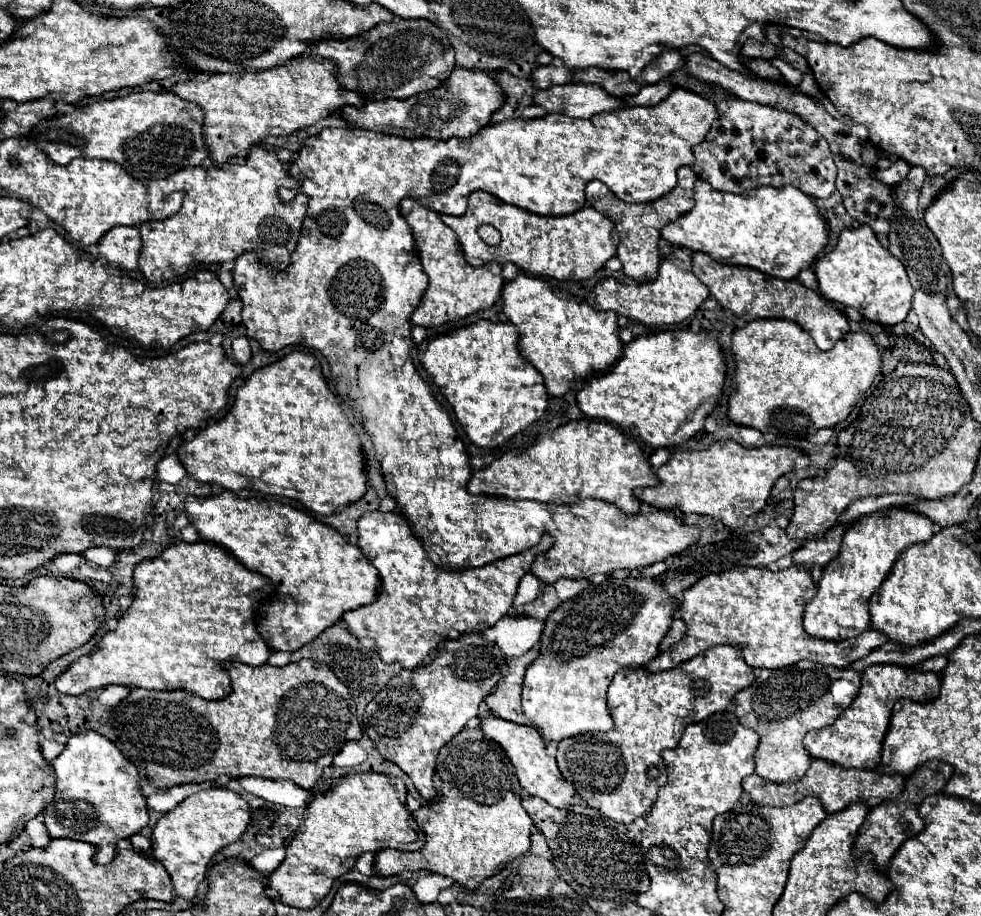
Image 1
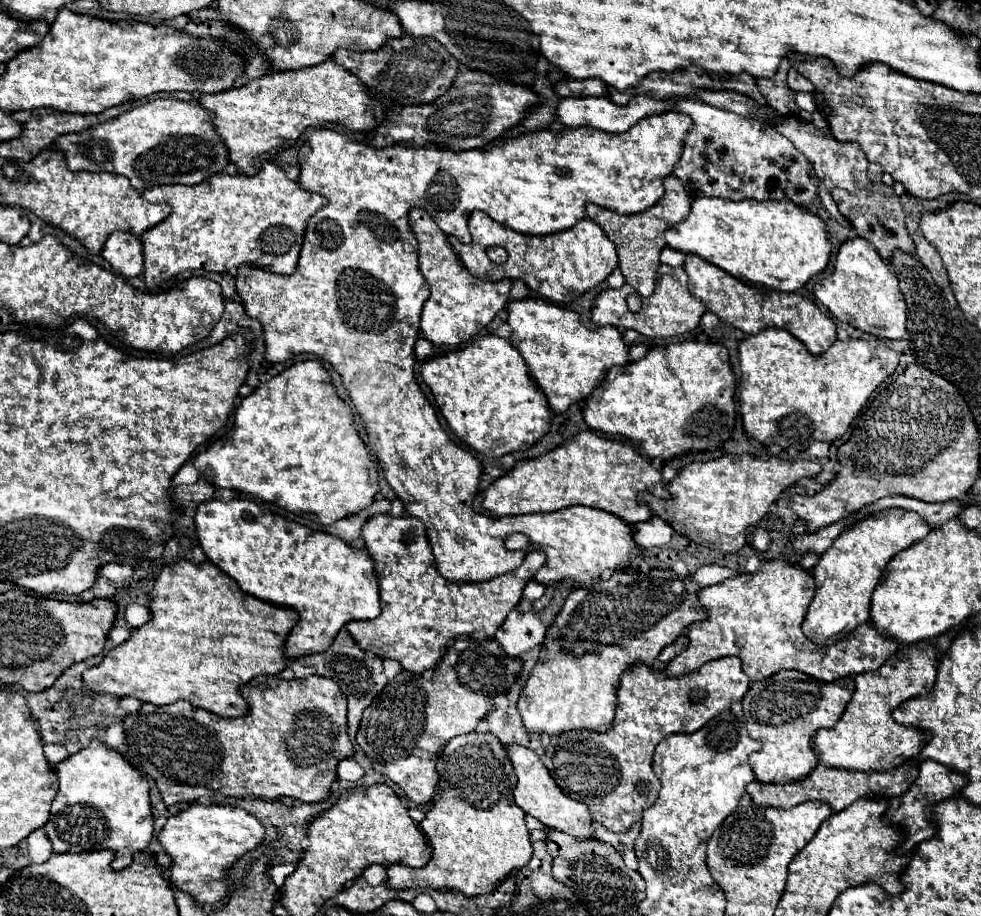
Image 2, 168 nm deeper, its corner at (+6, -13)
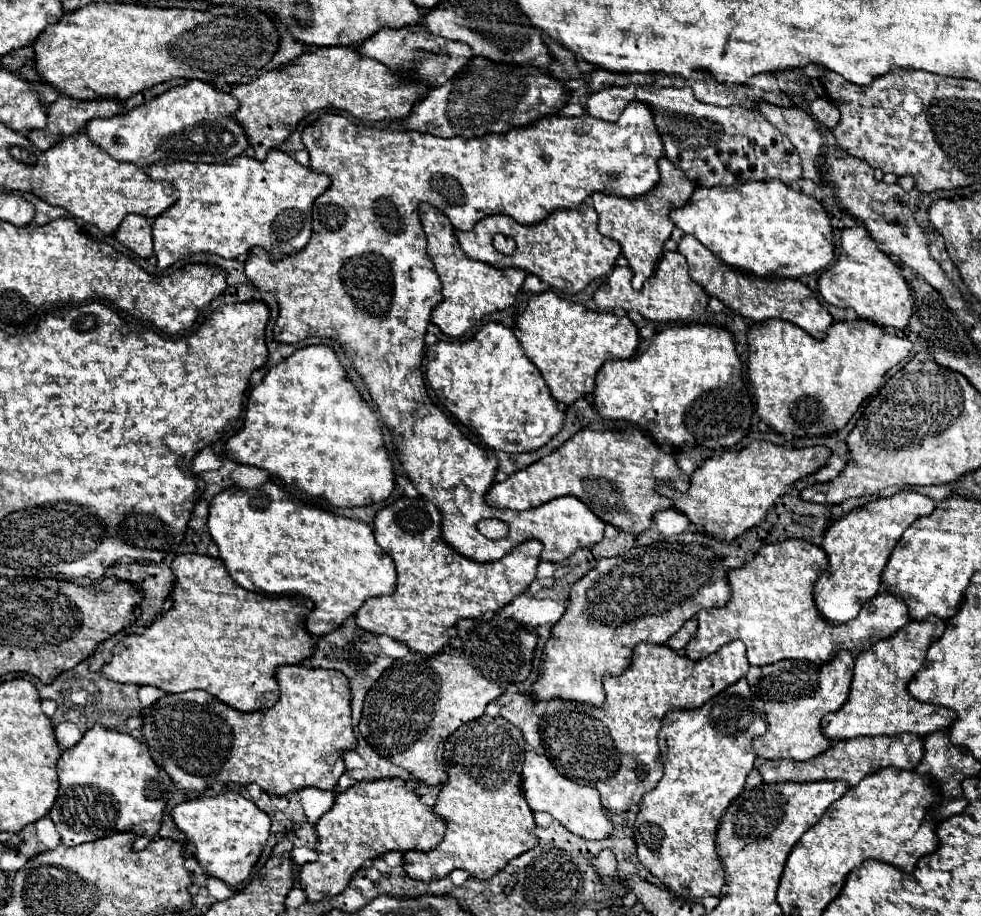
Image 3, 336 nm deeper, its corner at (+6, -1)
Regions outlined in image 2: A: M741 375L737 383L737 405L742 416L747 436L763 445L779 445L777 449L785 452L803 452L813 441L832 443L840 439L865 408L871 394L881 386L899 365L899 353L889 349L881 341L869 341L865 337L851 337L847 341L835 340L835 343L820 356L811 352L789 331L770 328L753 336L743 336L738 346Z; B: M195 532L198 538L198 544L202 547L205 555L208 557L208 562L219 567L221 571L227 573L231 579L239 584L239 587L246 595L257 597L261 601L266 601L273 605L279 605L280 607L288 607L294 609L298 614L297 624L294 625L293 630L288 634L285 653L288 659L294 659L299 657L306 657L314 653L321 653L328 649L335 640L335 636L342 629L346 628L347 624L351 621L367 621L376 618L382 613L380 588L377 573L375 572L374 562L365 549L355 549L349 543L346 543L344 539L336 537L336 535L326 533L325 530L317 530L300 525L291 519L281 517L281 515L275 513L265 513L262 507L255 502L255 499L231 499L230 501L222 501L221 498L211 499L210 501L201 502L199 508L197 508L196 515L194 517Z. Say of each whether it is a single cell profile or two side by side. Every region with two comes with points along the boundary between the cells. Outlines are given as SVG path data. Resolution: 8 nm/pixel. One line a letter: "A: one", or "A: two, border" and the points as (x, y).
A: one
B: one

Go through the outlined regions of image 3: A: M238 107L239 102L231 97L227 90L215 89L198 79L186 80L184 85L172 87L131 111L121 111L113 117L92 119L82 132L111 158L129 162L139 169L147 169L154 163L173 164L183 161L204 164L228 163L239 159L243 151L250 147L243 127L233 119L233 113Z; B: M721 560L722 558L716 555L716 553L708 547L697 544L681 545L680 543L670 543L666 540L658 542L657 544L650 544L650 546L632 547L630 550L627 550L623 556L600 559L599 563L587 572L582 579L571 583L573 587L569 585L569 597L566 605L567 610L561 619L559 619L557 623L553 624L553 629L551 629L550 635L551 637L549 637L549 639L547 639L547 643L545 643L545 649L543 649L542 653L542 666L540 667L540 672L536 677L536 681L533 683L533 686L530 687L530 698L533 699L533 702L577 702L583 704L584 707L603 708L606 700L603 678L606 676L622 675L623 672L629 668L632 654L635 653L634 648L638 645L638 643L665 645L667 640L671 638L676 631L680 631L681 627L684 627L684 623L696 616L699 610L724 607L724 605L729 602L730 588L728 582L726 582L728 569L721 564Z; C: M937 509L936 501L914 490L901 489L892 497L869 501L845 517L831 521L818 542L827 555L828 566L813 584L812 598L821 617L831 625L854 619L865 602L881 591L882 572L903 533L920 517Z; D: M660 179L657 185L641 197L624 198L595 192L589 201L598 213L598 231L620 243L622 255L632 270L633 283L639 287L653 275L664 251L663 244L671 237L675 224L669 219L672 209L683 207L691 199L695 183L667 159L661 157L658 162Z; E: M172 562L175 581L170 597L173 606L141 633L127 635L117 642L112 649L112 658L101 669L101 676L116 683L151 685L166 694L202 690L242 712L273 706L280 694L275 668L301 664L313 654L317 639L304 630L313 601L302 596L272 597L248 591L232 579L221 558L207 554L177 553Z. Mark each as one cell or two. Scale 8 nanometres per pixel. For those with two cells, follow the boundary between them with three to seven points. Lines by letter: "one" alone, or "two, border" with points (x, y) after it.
A: one
B: one
C: one
D: one
E: one

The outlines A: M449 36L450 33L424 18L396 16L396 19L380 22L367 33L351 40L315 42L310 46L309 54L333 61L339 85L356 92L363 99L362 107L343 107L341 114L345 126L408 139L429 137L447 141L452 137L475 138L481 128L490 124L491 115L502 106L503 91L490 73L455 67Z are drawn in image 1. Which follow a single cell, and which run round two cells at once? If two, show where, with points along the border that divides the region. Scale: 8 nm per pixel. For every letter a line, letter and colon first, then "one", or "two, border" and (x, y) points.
A: two, border (454, 66), (446, 79), (432, 89), (405, 99), (388, 97), (364, 102)

